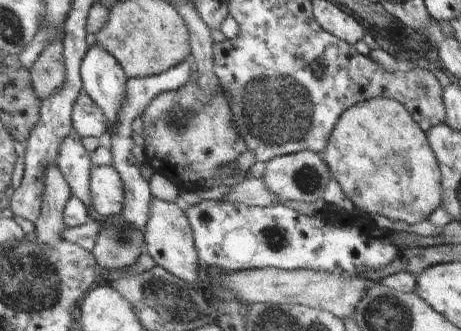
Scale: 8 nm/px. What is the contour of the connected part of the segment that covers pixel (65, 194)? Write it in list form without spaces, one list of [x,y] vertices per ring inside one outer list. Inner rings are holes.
[[[58,165],[45,168],[43,183],[43,207],[39,217],[33,222],[34,237],[36,242],[48,247],[64,241],[61,236],[68,227],[63,221],[63,210],[72,196],[72,191]]]

